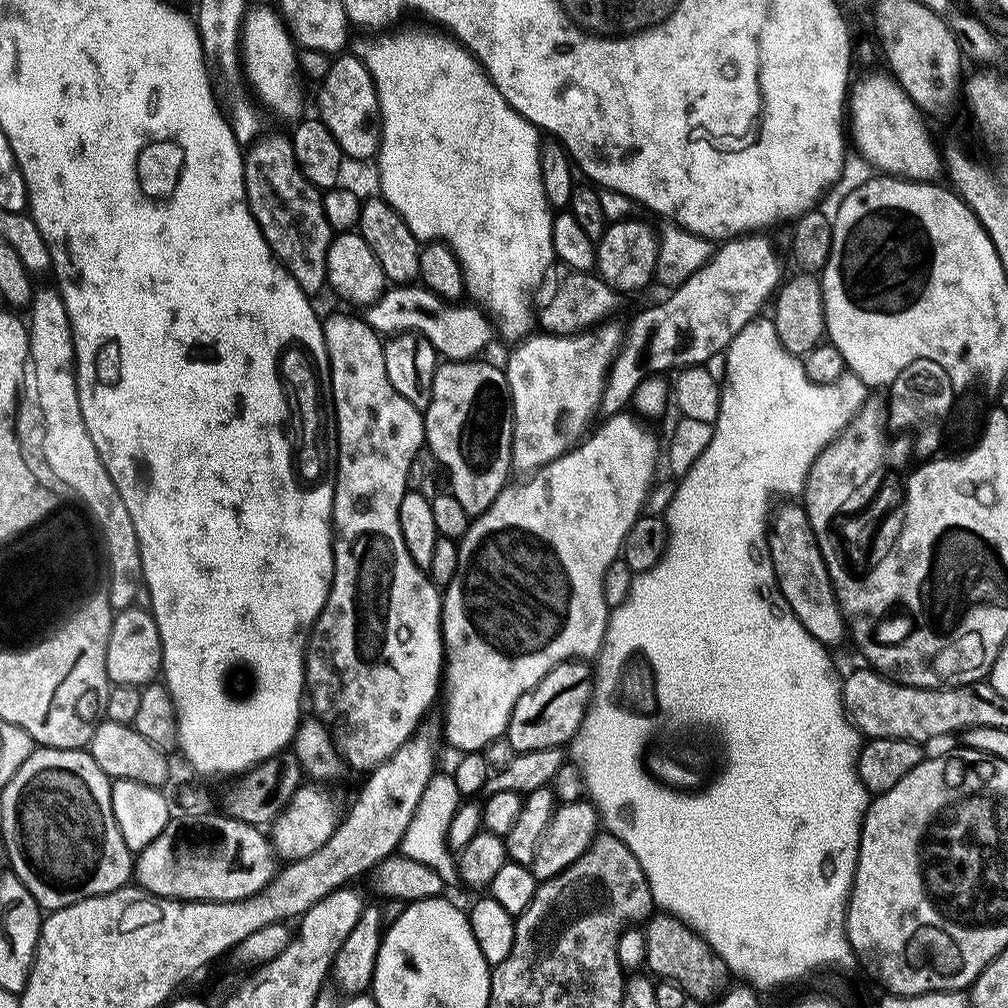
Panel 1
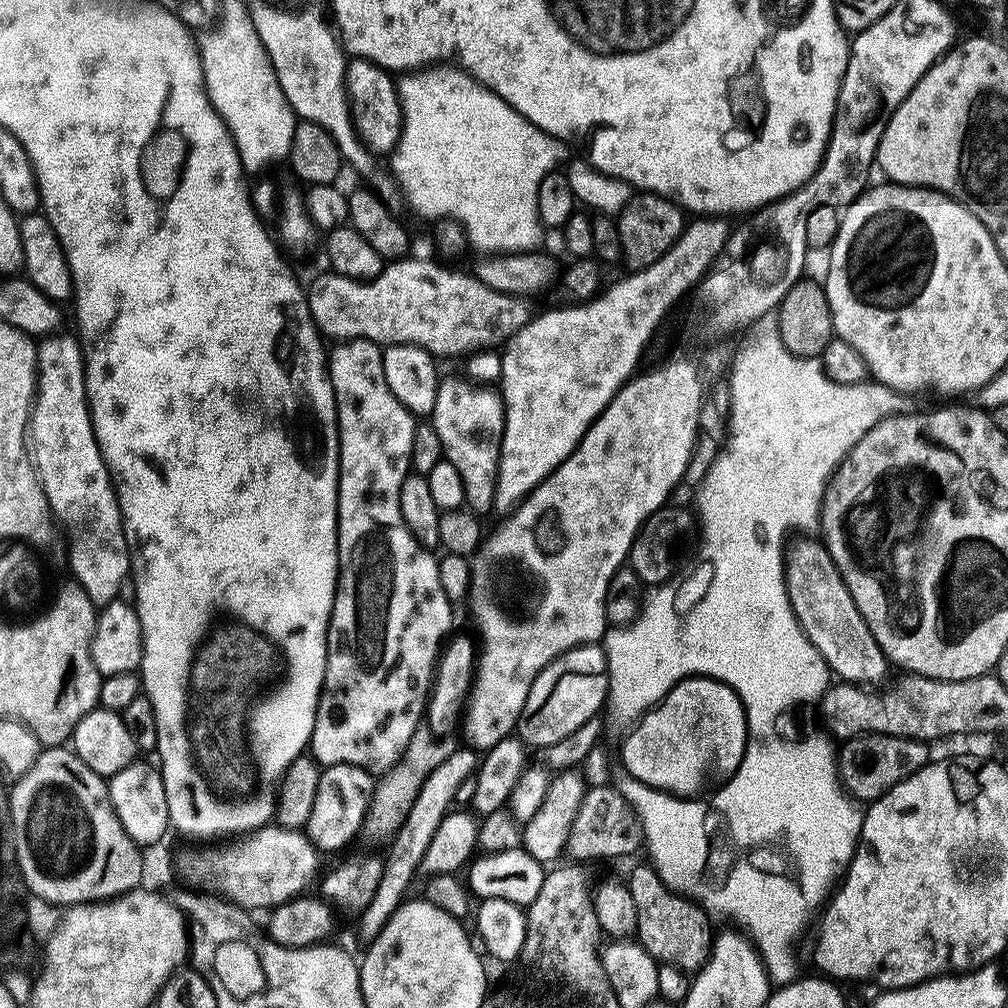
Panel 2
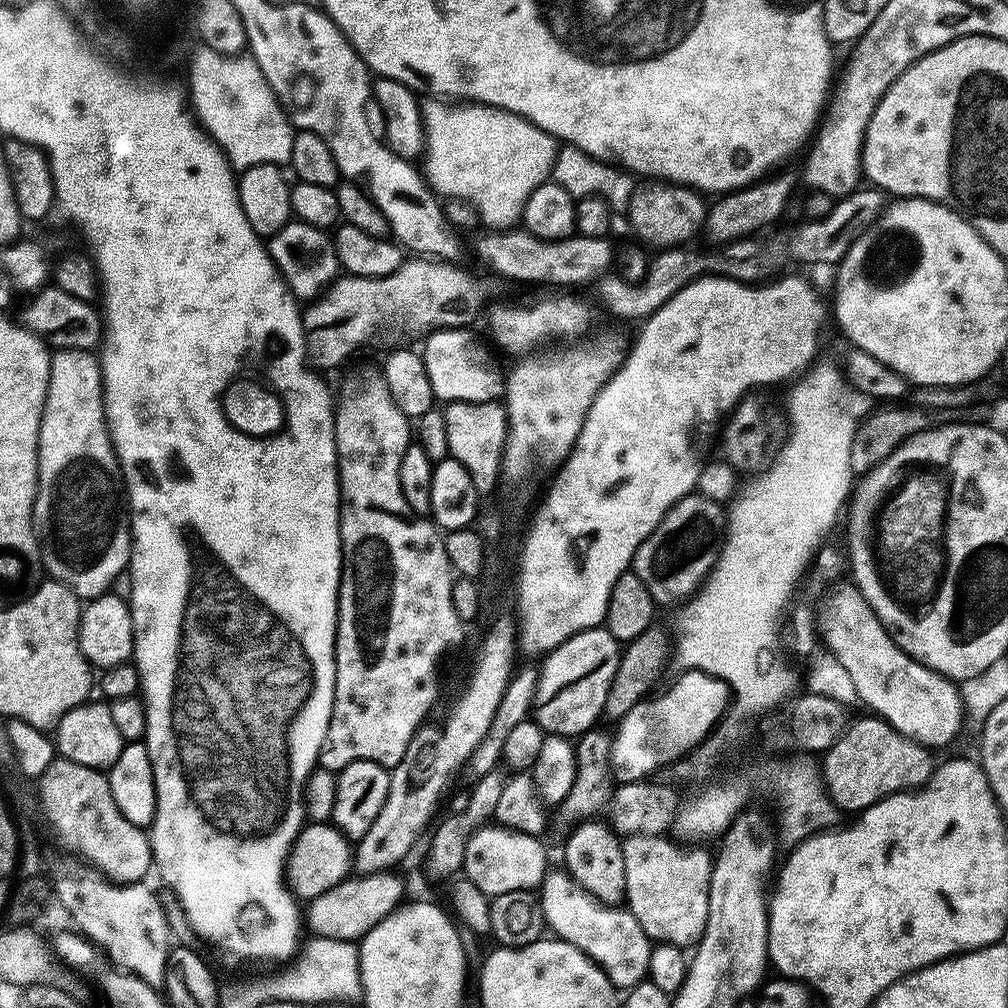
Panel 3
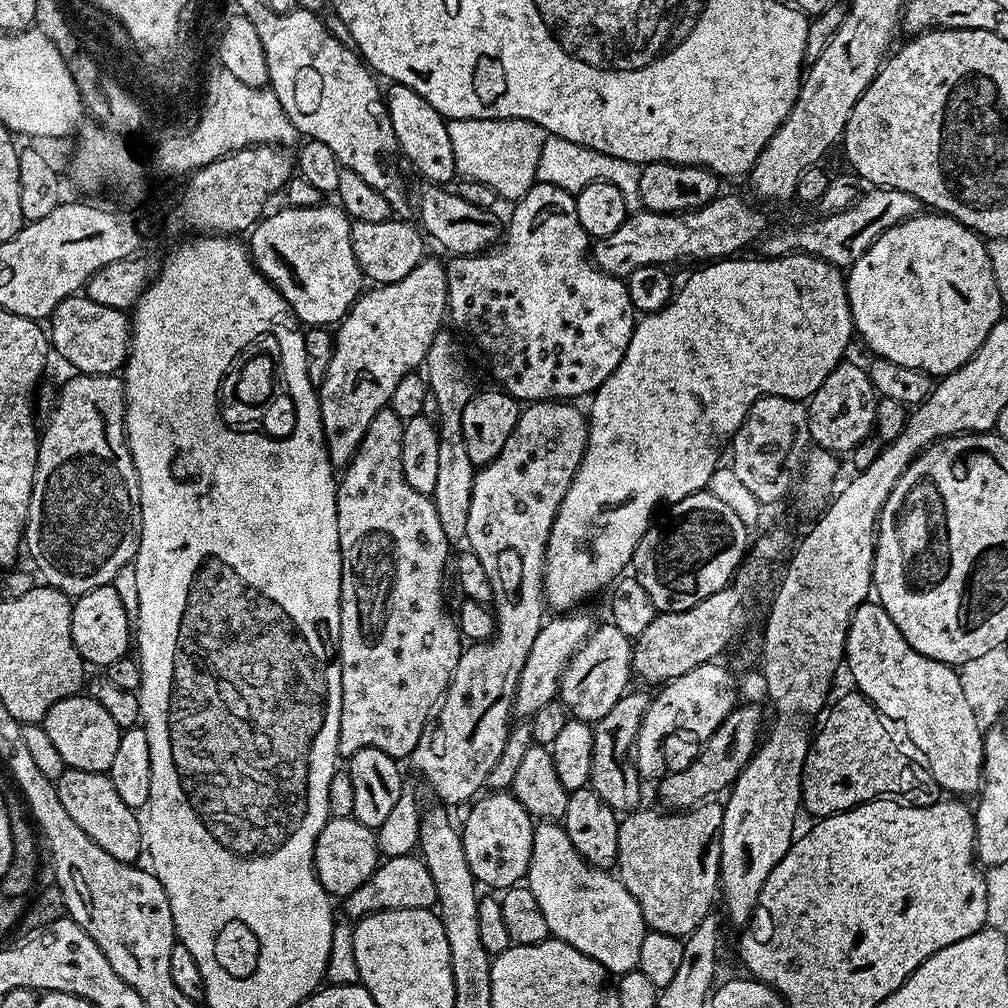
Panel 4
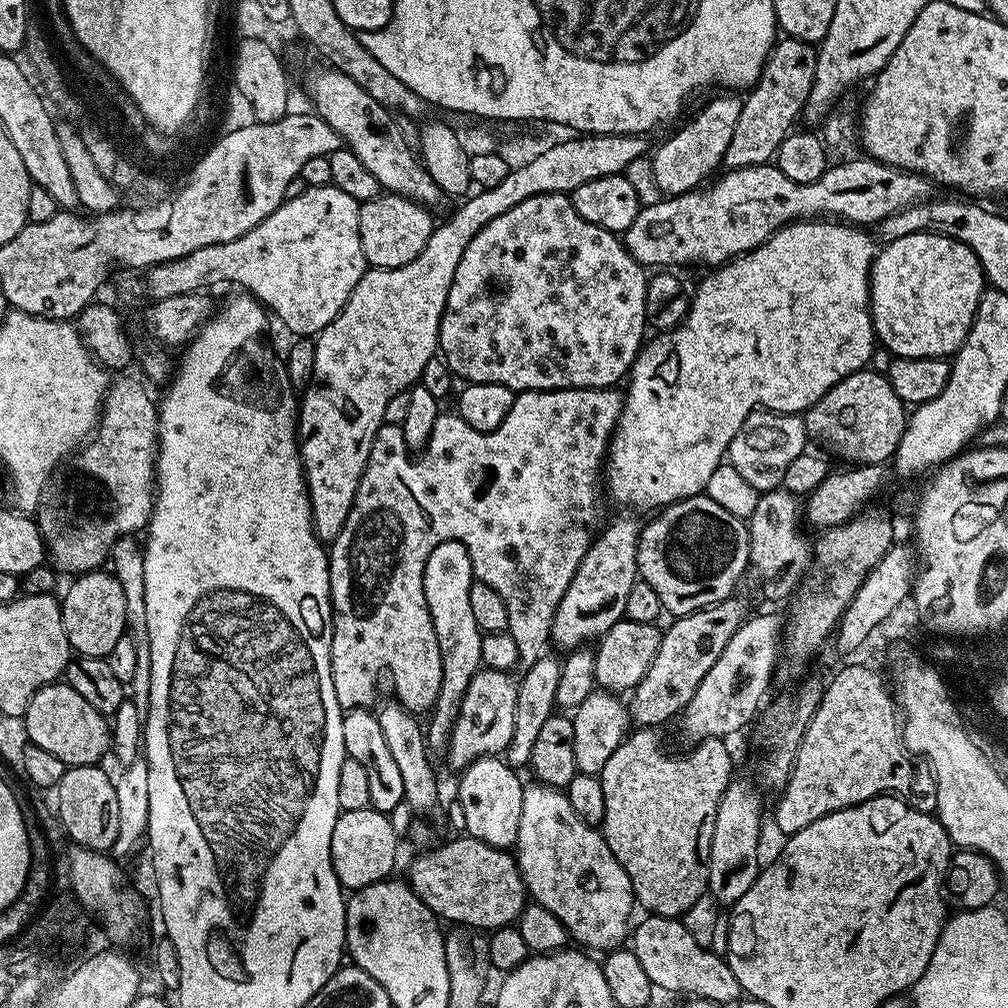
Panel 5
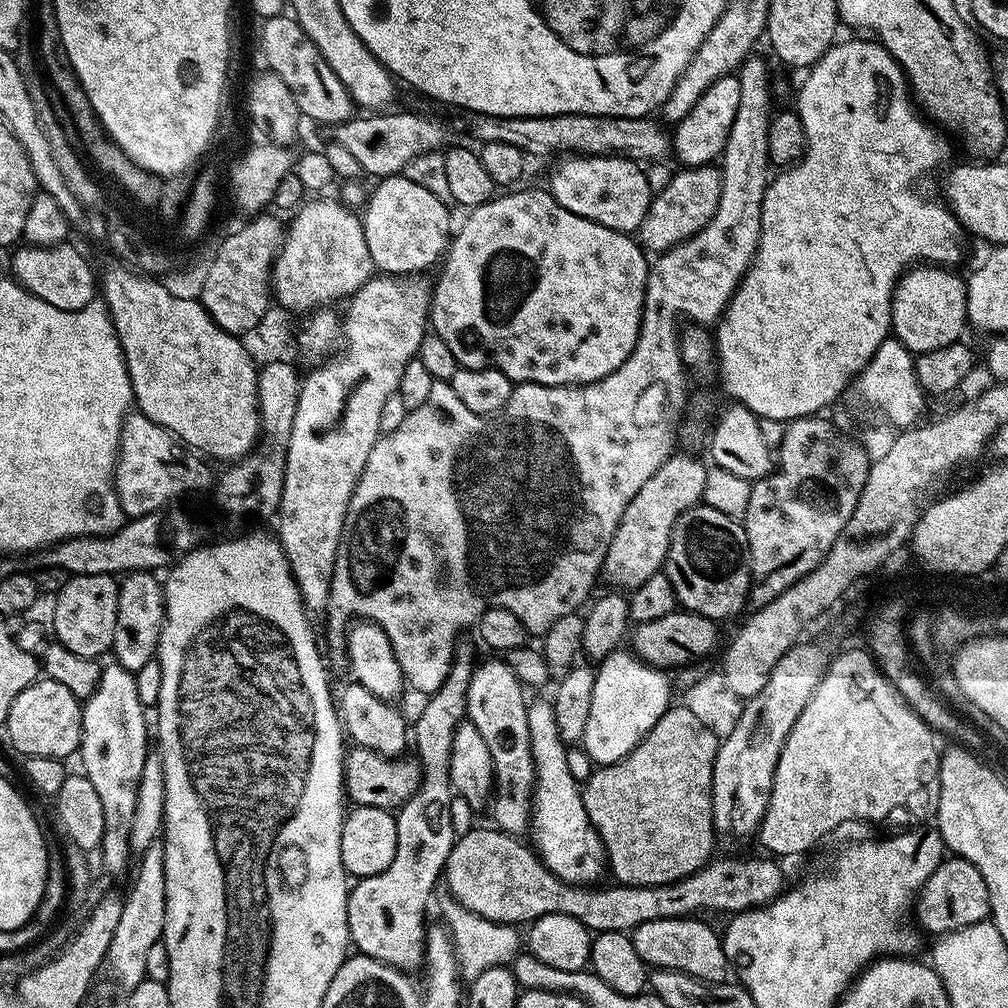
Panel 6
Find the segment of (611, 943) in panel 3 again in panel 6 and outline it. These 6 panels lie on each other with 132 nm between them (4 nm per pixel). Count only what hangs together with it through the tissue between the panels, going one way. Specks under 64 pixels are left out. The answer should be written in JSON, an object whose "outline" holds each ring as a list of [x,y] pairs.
{"outline":[[[551,699],[528,704],[528,729],[532,739],[532,757],[536,763],[536,783],[532,789],[530,837],[534,851],[543,864],[566,884],[592,886],[606,876],[604,843],[590,822],[584,805],[582,784],[570,774],[567,752],[558,734]]]}

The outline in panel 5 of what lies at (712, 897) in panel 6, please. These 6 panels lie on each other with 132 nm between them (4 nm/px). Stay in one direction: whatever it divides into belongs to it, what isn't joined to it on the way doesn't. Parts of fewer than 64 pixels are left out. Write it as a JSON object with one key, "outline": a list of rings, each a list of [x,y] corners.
{"outline":[[[467,834],[457,835],[456,840],[449,842],[445,848],[436,848],[433,852],[428,852],[425,856],[420,856],[412,865],[408,868],[408,876],[406,875],[407,883],[412,885],[412,892],[418,894],[418,898],[422,898],[422,902],[428,907],[432,913],[437,916],[441,921],[447,922],[447,920],[453,920],[456,926],[462,926],[458,924],[469,924],[472,928],[488,928],[487,930],[495,930],[498,928],[506,928],[517,923],[521,912],[526,905],[526,889],[524,886],[524,875],[520,873],[520,866],[516,862],[515,855],[511,851],[495,848],[494,846],[488,846],[486,842],[478,842]]]}

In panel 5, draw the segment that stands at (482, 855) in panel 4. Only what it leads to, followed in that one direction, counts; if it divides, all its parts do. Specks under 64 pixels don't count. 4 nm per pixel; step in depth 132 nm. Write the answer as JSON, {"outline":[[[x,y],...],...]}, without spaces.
{"outline":[[[499,755],[483,756],[459,773],[460,785],[455,799],[462,806],[466,817],[464,832],[488,846],[511,849],[518,838],[518,822],[522,822],[522,798],[526,787],[520,781],[521,773]]]}

